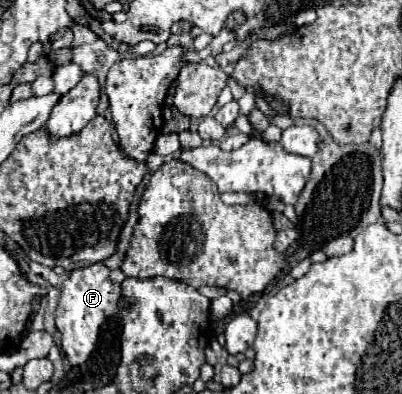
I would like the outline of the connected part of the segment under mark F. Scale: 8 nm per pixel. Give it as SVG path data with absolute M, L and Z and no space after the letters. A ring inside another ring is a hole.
M93 263L73 269L61 285L61 297L55 311L55 325L61 331L61 347L71 365L83 365L95 349L101 323L119 311L121 287L109 279L109 267Z

